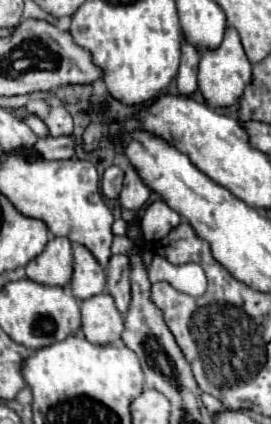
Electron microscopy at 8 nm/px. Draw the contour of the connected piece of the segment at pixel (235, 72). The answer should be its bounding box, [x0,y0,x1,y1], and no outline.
[198,27,252,107]

